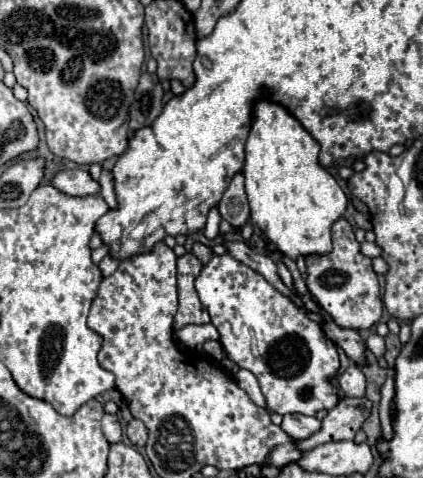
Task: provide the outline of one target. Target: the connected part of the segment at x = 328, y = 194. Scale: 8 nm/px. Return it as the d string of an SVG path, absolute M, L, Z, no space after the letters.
M267 95L253 103L253 123L245 143L245 191L251 207L251 223L259 225L265 237L279 247L291 259L299 255L323 255L331 251L331 225L345 213L347 197L337 185L335 177L319 165L319 145L303 129L303 125L281 105L271 101Z

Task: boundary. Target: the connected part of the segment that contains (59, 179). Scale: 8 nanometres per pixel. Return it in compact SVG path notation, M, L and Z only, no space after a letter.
M67 169L61 171L53 177L51 181L59 191L67 193L67 195L77 195L77 197L85 197L85 195L97 195L101 191L99 181L95 181L89 171L85 169Z

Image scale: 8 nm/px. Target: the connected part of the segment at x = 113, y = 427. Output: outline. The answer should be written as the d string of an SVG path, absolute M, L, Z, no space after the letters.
M103 415L103 423L101 423L101 429L107 437L109 443L119 443L121 441L121 425L119 425L119 419L117 415Z

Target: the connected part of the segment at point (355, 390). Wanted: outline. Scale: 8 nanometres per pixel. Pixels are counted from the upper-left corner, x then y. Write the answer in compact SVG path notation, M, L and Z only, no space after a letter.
M349 365L339 377L339 385L347 397L363 397L365 395L365 375L357 365Z

